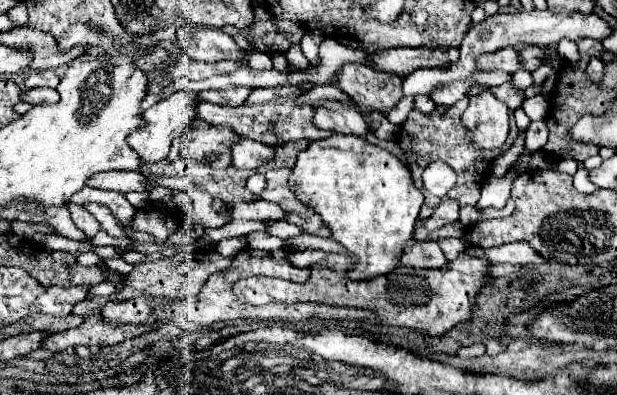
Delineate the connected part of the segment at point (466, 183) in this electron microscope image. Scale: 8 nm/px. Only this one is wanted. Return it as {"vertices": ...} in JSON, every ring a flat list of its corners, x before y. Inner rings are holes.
{"vertices":[[465,97,459,100,458,103,450,105,450,107,444,107,444,105,438,105,432,113,424,115,420,111,410,111,408,119,404,121,402,129,400,129,400,141,398,145,402,147,402,151,406,153,408,161,410,161,410,169,412,169,412,177,416,181,416,187,424,193,424,205,420,209,420,217,430,217,434,207,440,203,440,197,434,197,430,195,426,189,424,189,424,183,422,183,422,173,424,169,432,163,432,161,444,161,446,165,450,165,456,175,458,175,458,181,456,185,448,191,448,197,458,201,462,207,464,205,476,205,478,199,480,199,480,189,482,189,482,183,484,183,484,173,488,167,484,165,490,165,490,161,494,157,502,154,501,148,496,148,493,151,483,151,478,149,468,149,468,145,473,145,471,142,471,135,462,126,462,111,465,111,469,103,469,99]]}

